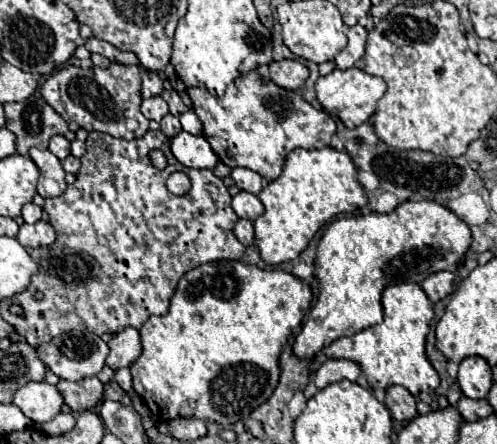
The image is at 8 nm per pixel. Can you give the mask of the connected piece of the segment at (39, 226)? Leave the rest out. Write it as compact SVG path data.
M38 221L38 223L24 223L16 235L16 239L24 245L24 247L48 247L56 241L56 231L50 223L44 223L44 221Z

